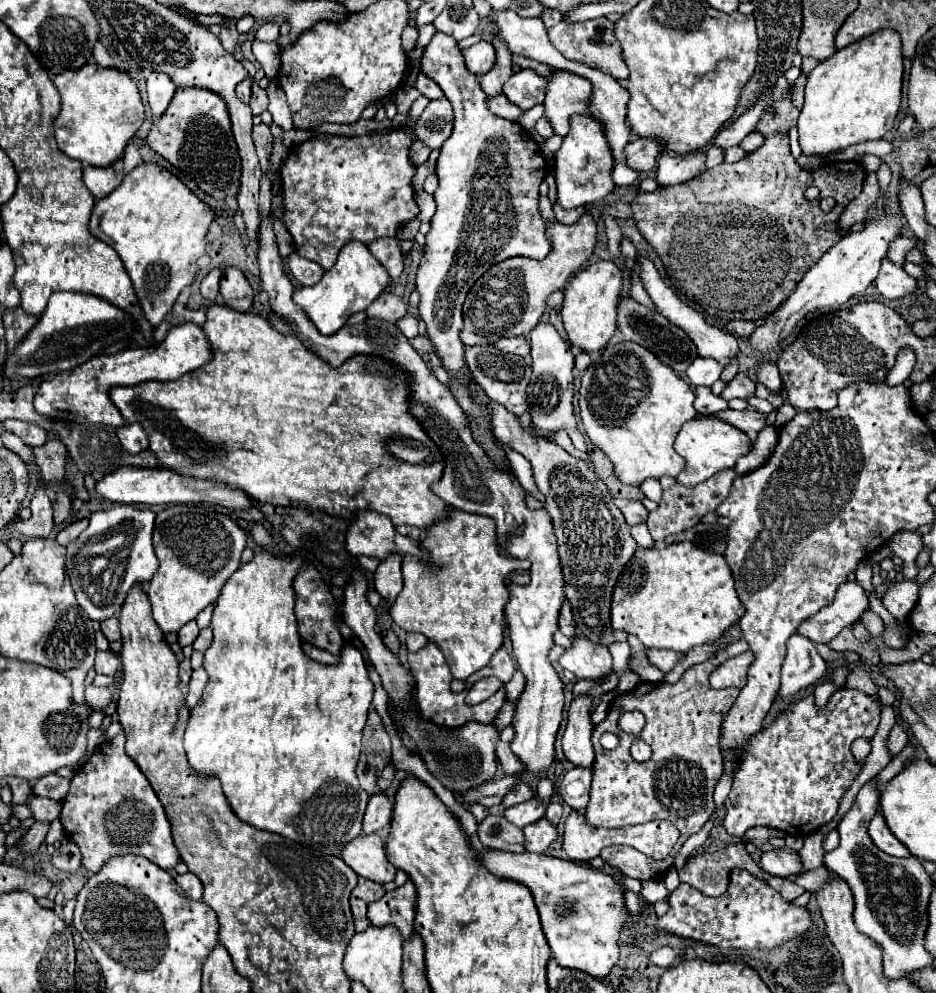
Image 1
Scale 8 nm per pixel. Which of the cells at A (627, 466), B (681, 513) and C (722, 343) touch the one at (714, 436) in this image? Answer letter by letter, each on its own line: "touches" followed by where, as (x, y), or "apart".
A: touches (675, 449)
B: touches (705, 480)
C: apart

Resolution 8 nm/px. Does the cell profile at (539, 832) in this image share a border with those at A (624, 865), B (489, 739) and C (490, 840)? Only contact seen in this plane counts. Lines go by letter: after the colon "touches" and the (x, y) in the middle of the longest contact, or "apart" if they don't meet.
A: apart
B: apart
C: touches (524, 838)

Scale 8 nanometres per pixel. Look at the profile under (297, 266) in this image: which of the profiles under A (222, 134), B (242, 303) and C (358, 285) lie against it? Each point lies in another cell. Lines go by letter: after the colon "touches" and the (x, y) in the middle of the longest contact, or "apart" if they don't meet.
A: apart
B: apart
C: touches (315, 283)

